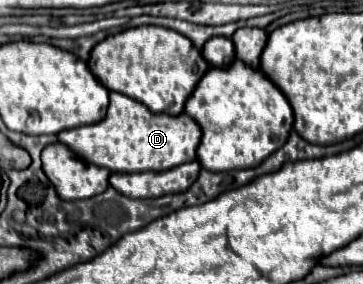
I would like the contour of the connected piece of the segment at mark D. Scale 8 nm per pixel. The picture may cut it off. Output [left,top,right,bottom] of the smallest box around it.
[58,92,200,172]

